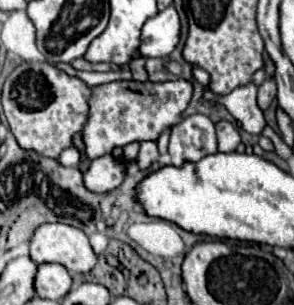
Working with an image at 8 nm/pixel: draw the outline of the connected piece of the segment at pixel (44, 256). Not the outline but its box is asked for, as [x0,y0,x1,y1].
[30,225,96,273]

